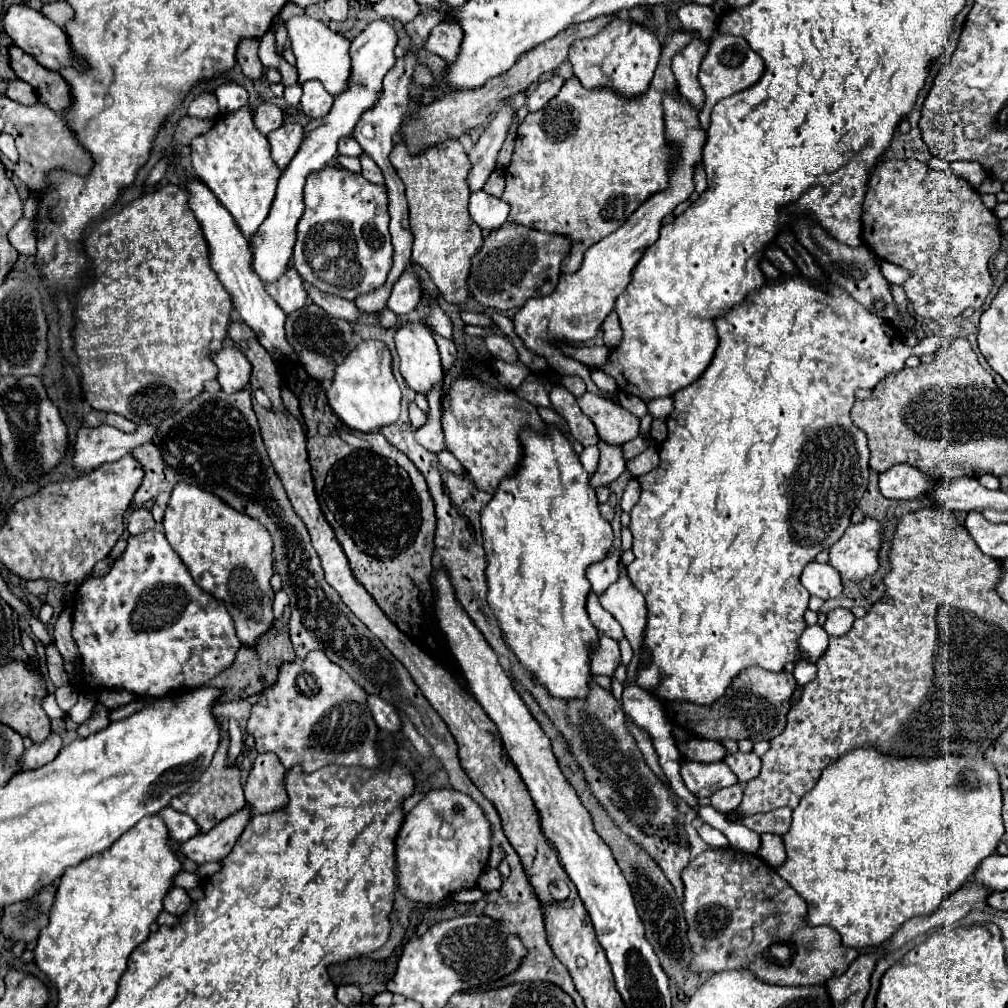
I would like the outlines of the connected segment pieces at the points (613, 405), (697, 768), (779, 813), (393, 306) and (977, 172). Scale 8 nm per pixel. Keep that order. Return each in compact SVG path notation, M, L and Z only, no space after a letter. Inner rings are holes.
M585 392L577 402L593 420L601 440L607 440L609 444L625 444L639 436L639 418L621 404L593 392Z
M681 762L681 776L691 794L697 798L709 798L719 788L731 786L737 782L737 776L723 762L701 764L701 762Z
M777 808L773 812L765 812L765 814L755 814L755 816L747 816L741 820L747 828L755 830L757 834L777 834L783 836L789 832L791 826L791 808Z
M403 272L391 288L387 308L397 316L407 316L415 310L415 300L419 300L419 284L415 284L415 276L407 276L407 272Z
M953 162L951 166L953 166L953 172L963 176L973 188L979 188L983 178L987 176L985 168L981 164L977 164L977 162Z

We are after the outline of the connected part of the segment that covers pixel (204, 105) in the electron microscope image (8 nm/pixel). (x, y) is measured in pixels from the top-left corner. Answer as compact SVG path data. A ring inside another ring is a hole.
M203 92L203 94L195 96L195 100L187 108L187 114L189 116L195 116L195 118L211 118L211 116L217 116L219 110L217 110L217 98L215 98L215 94Z

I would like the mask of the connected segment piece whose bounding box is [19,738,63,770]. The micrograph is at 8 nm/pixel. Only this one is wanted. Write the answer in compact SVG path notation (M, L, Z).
M47 738L43 744L33 744L31 748L27 748L23 752L23 756L19 758L19 766L23 770L29 770L29 768L39 768L47 762L51 762L59 750L61 750L61 738Z

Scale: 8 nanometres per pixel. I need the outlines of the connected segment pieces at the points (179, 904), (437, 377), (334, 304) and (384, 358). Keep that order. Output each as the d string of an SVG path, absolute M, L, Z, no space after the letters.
M171 888L171 890L167 892L167 896L163 898L163 908L165 908L167 912L175 914L175 916L187 912L189 906L191 906L191 898L189 898L187 892L181 890L181 888Z
M405 322L403 326L399 326L395 330L395 346L397 346L397 354L401 358L401 374L403 374L405 382L415 392L427 394L433 388L433 384L443 382L443 370L441 370L439 350L437 350L437 344L435 344L435 338L433 338L431 330L425 324Z
M315 286L309 288L309 298L319 304L323 310L327 310L331 316L335 318L343 318L347 322L357 322L359 318L359 308L355 312L355 304L351 300L345 300L345 298L339 298L339 296L331 296L331 294L325 294L321 290L317 290Z
M363 340L335 368L333 384L327 390L327 400L333 412L351 430L377 432L379 428L399 420L401 390L391 372L391 354L381 340Z

